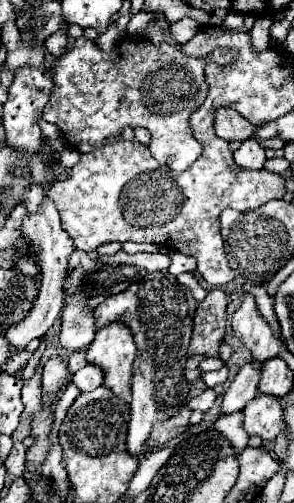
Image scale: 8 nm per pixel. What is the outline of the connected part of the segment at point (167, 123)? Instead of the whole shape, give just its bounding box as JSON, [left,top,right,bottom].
[43,36,207,172]

